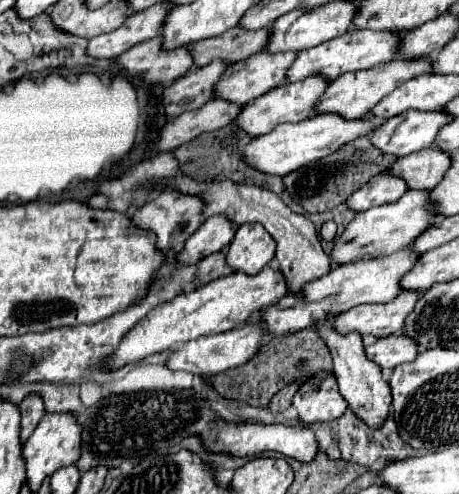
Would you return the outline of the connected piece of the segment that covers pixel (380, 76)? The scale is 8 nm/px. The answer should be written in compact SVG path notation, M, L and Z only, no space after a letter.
M395 59L383 65L375 65L371 69L345 73L343 77L337 77L335 81L331 81L331 85L327 87L327 93L321 97L321 103L317 105L317 113L339 113L343 117L363 117L395 87L399 87L401 83L409 81L415 75L425 75L425 73L431 73L431 59L419 59L419 61Z

